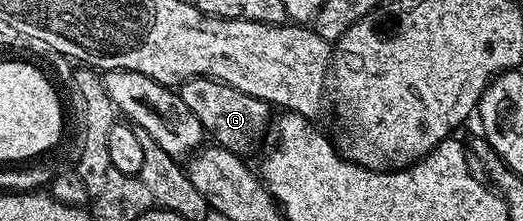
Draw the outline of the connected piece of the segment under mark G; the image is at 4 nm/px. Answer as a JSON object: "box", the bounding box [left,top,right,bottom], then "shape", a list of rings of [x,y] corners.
{"box":[177,79,273,153],"shape":[[[189,79],[185,83],[178,84],[177,90],[181,101],[197,113],[197,121],[201,121],[204,132],[211,135],[216,144],[236,153],[244,153],[250,147],[258,145],[267,126],[272,126],[273,108],[271,104],[261,101],[257,97],[249,97],[249,93],[241,93],[233,89],[228,83],[221,83],[218,79]]]}

